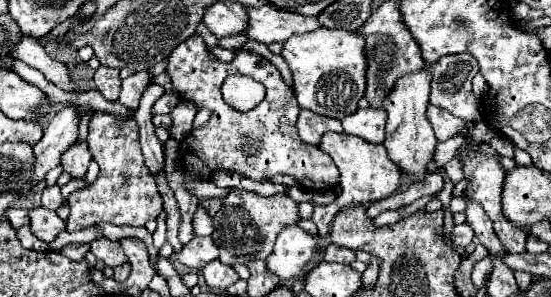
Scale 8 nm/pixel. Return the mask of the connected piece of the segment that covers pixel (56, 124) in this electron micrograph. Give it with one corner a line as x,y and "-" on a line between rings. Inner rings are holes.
65,106
55,114
47,130
43,132
41,142
33,146
35,152
35,172
33,172
33,182
37,184
39,180
45,178
49,170
53,170
59,164
61,152
67,150
79,136
79,112
75,106

